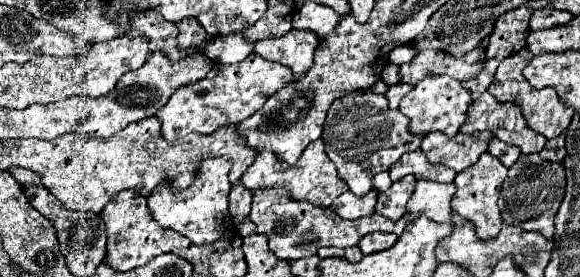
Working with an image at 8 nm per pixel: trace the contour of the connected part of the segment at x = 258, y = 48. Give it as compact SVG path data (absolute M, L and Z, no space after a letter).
M291 30L281 38L257 40L253 44L253 54L265 60L277 60L291 68L293 80L299 80L313 64L313 52L319 46L319 36L307 30Z

